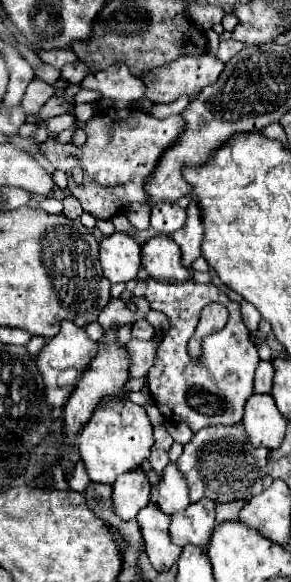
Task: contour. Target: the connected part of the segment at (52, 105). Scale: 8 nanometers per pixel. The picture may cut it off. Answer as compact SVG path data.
M53 96L53 98L49 98L49 100L43 104L43 108L41 108L41 112L39 112L37 116L27 116L27 122L49 120L49 118L61 116L61 114L65 114L65 112L73 112L73 106L71 106L69 102L65 102L65 100L57 98L57 96Z

